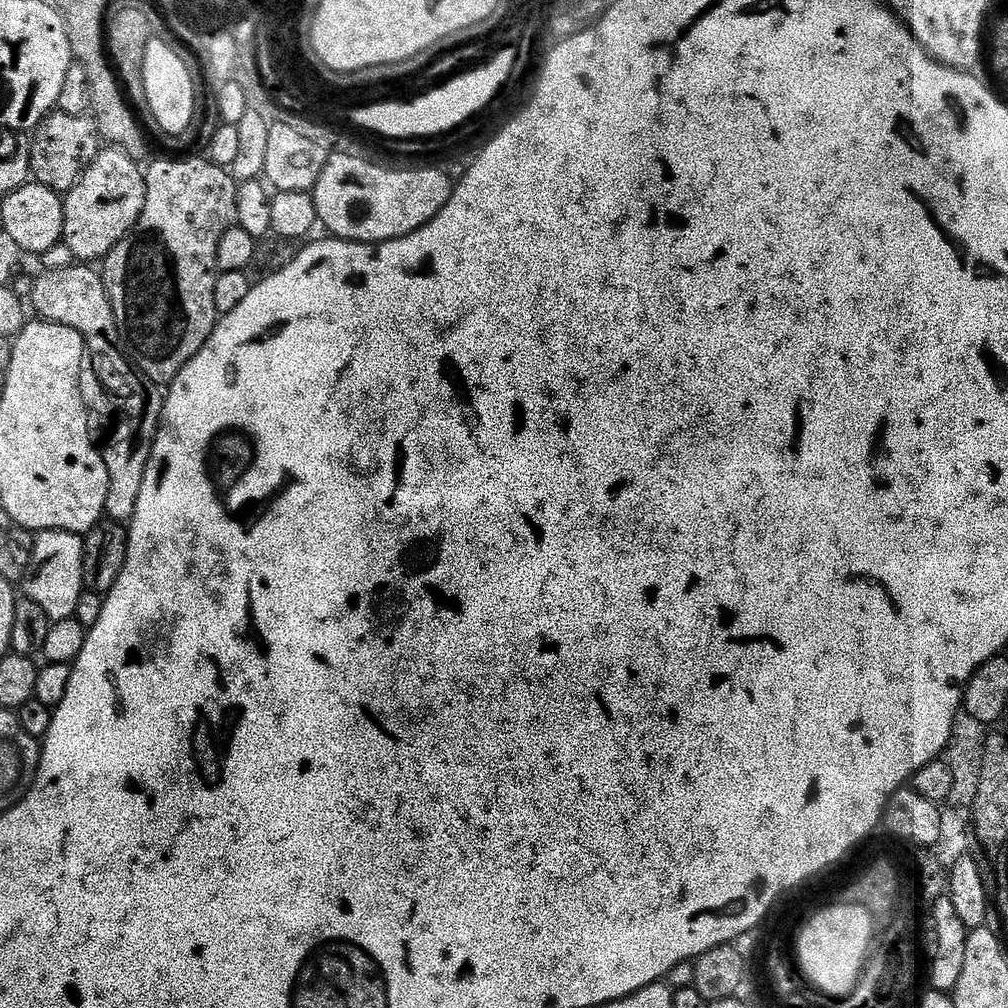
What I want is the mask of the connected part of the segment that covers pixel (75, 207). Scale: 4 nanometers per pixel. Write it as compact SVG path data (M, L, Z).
M115 146L105 147L105 152L100 152L92 161L89 159L87 163L83 165L81 174L76 179L76 183L72 188L69 188L67 192L63 193L62 201L64 204L64 234L62 237L62 243L73 252L75 259L80 262L92 262L88 260L99 261L105 256L105 254L123 237L128 231L136 224L136 219L140 217L141 206L144 205L144 182L142 179L142 168L135 160L131 160L125 152L120 151Z

